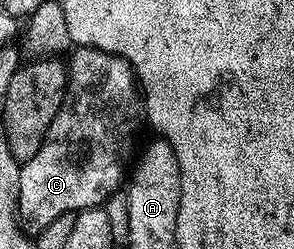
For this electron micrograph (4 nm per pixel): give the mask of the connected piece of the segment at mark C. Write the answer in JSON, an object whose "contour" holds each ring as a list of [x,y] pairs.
{"contour":[[[81,47],[77,57],[66,60],[67,98],[57,117],[53,117],[41,149],[37,149],[31,160],[21,166],[19,221],[28,232],[40,233],[63,213],[78,213],[106,204],[108,197],[120,190],[128,170],[127,158],[131,155],[135,134],[145,123],[145,104],[135,70],[128,62],[124,67],[117,67],[119,62],[117,55],[101,49],[97,49],[97,53],[89,53],[89,47]]]}

